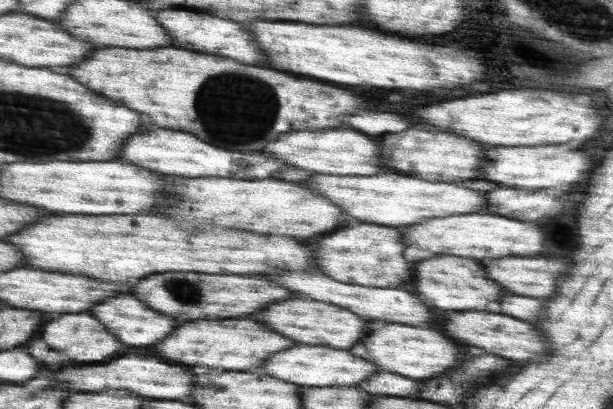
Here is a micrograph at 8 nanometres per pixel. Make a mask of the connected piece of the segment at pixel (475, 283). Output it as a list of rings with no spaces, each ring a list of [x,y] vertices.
[[[444,255],[444,257],[436,257],[436,259],[428,259],[428,261],[418,263],[414,287],[416,287],[416,293],[420,295],[422,301],[432,303],[440,309],[454,309],[454,311],[466,311],[466,309],[484,311],[488,307],[488,303],[500,301],[500,299],[512,295],[502,285],[488,279],[486,269],[476,259],[454,257],[454,255],[452,257]]]

